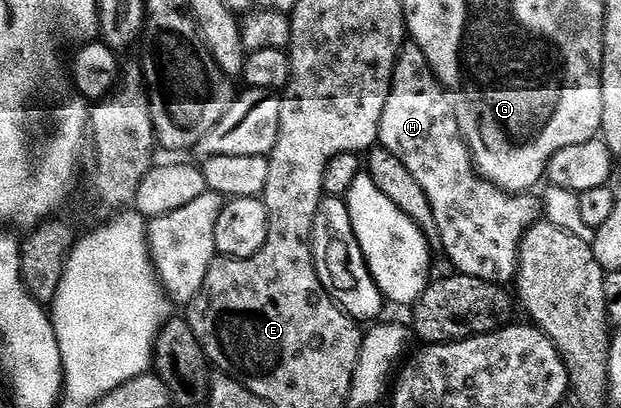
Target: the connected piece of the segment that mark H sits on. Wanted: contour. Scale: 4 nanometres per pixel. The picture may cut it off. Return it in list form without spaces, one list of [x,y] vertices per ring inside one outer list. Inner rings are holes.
[[[412,42],[401,47],[397,55],[397,65],[393,71],[393,85],[387,98],[387,106],[383,106],[381,119],[380,147],[387,149],[415,177],[415,182],[423,186],[423,194],[427,194],[427,202],[431,202],[431,210],[435,214],[435,223],[441,235],[440,247],[445,247],[449,260],[462,276],[479,278],[492,284],[509,286],[517,279],[521,239],[532,224],[538,223],[543,212],[543,204],[530,194],[514,194],[498,188],[496,184],[478,175],[469,152],[469,143],[461,132],[457,121],[455,105],[450,93],[441,85],[437,75],[429,67],[423,50]]]

